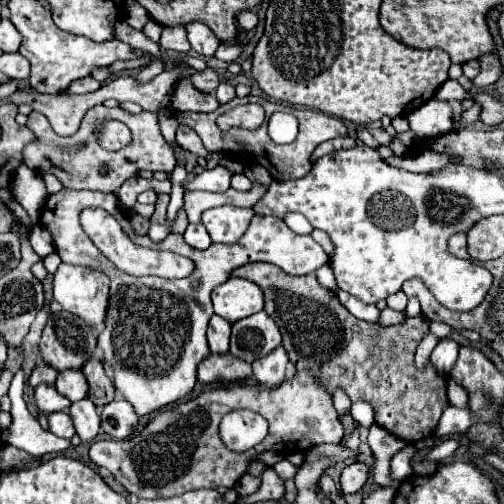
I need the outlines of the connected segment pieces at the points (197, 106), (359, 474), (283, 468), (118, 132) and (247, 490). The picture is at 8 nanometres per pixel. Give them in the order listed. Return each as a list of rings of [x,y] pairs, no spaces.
[[[181,79],[181,83],[177,85],[173,97],[171,97],[171,103],[169,103],[171,109],[175,111],[201,111],[201,113],[209,113],[209,111],[215,111],[219,107],[215,95],[205,95],[205,93],[199,93],[189,79]]]
[[[355,461],[353,465],[347,465],[341,473],[341,491],[347,493],[357,493],[369,479],[369,467],[361,461]]]
[[[283,459],[283,461],[275,463],[275,465],[273,465],[273,469],[277,471],[277,475],[279,475],[283,481],[293,479],[293,477],[295,477],[295,473],[297,473],[297,467],[295,467],[289,459]]]
[[[109,121],[105,123],[101,135],[99,135],[99,143],[101,147],[109,149],[109,151],[117,151],[132,141],[131,131],[127,125],[119,123],[119,121]]]
[[[243,475],[243,479],[235,485],[235,491],[239,497],[247,497],[251,493],[255,493],[259,487],[259,477],[251,477],[251,475]]]

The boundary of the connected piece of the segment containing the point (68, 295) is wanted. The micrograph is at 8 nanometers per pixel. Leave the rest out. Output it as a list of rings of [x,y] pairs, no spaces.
[[[61,263],[53,275],[53,295],[65,311],[85,319],[89,325],[105,321],[109,279],[89,267]]]

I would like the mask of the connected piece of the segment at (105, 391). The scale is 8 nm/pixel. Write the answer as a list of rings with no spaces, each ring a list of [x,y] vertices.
[[[89,359],[85,365],[83,365],[83,375],[87,377],[87,383],[89,383],[89,399],[97,405],[97,407],[103,407],[107,403],[113,401],[113,393],[115,393],[115,387],[113,387],[113,381],[107,377],[101,361],[95,361],[95,359]]]

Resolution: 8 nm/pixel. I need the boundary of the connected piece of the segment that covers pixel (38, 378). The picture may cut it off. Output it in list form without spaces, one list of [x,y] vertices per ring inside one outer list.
[[[39,359],[39,361],[37,361],[37,367],[33,369],[33,373],[31,373],[31,377],[29,377],[29,385],[31,385],[31,387],[37,387],[37,385],[41,385],[41,383],[53,385],[55,379],[57,379],[57,373],[59,373],[59,371],[55,371],[53,367],[49,367],[47,363],[43,363],[43,361]]]

